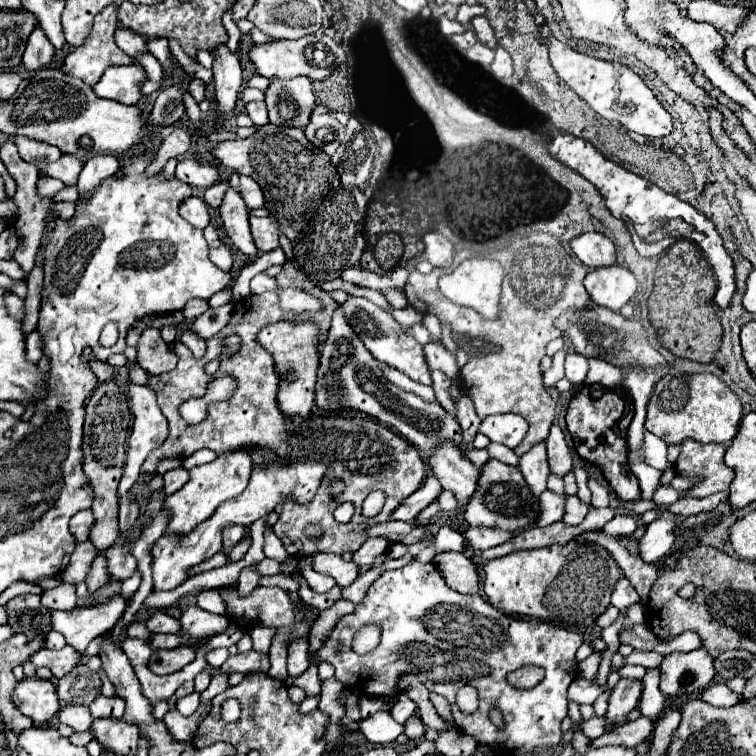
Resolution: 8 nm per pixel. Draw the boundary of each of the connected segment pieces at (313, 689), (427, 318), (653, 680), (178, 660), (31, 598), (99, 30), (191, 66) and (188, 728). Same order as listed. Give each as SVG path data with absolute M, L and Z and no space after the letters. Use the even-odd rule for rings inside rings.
M309 665L309 669L303 673L303 675L297 675L297 677L287 677L285 679L287 685L297 685L301 689L307 691L307 695L319 695L321 691L321 679L317 675L317 665Z
M423 315L423 321L421 321L429 331L431 331L431 335L433 335L433 341L435 343L439 343L441 341L441 323L439 323L439 319L435 317L435 315Z
M647 669L643 677L643 695L639 701L641 715L655 721L665 709L665 695L659 691L659 669Z
M181 645L173 651L155 651L149 667L157 673L157 675L171 675L175 671L181 671L185 665L189 665L195 659L195 651L189 649L187 645Z
M19 595L7 603L7 611L15 633L23 633L29 639L35 639L35 635L45 639L51 631L51 613L41 605L41 595Z
M117 5L103 9L95 17L89 39L85 41L83 47L77 47L73 49L73 53L67 55L63 71L93 87L95 83L99 83L107 67L133 63L133 59L115 45L113 41L115 29L117 29Z
M169 39L168 42L173 56L190 77L201 79L206 84L213 81L213 72L186 55L176 39Z
M199 705L197 711L189 717L183 717L179 711L171 709L167 715L165 715L165 727L169 727L171 731L171 737L175 737L177 741L183 741L183 739L191 739L191 735L195 735L201 719L211 711L211 705Z

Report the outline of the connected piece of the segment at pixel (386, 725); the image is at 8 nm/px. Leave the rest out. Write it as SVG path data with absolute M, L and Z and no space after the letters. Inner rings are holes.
M377 711L375 715L371 715L369 719L363 719L359 723L361 733L367 737L367 741L371 743L379 743L379 745L387 745L393 743L401 733L403 733L403 725L397 723L389 711Z

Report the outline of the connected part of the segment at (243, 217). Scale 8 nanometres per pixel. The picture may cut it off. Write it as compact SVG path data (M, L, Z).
M229 187L227 195L221 205L221 219L225 225L225 231L231 239L231 243L245 255L253 257L259 255L259 249L255 247L255 241L251 239L251 227L249 227L249 209L241 195Z

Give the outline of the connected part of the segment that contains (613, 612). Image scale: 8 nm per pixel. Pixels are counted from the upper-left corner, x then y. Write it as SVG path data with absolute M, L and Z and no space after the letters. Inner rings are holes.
M609 605L609 609L597 619L597 625L599 625L601 629L605 629L605 627L609 627L611 623L615 623L617 617L619 617L619 609L615 609L613 605Z

